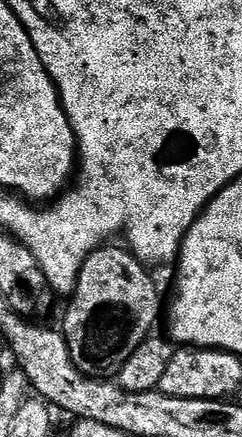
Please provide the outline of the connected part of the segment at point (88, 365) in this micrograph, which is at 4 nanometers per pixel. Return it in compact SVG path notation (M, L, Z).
M105 243L97 247L93 253L88 256L86 263L82 263L82 271L78 275L78 283L76 284L75 293L71 294L68 305L68 311L64 315L64 325L62 324L62 332L70 355L74 359L74 367L78 367L78 371L82 371L88 377L98 377L101 379L116 379L119 378L122 367L126 367L126 359L130 359L130 355L134 355L134 351L138 351L138 347L144 340L153 332L152 329L156 325L156 320L161 320L162 309L160 313L160 293L156 290L156 281L148 274L149 266L141 261L139 257L133 255L131 249L121 247L119 249L116 243Z

